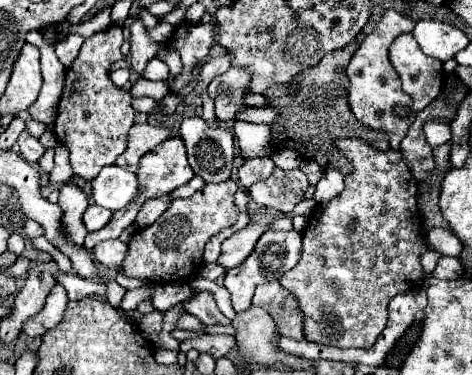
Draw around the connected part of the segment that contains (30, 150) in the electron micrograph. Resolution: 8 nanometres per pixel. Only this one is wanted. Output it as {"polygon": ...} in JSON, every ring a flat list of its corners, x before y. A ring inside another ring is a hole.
{"polygon":[[23,131,17,139,17,145,19,145,19,153,29,161,29,163,37,163,41,159,41,155,45,153,45,147,35,139,31,137,27,131]]}

